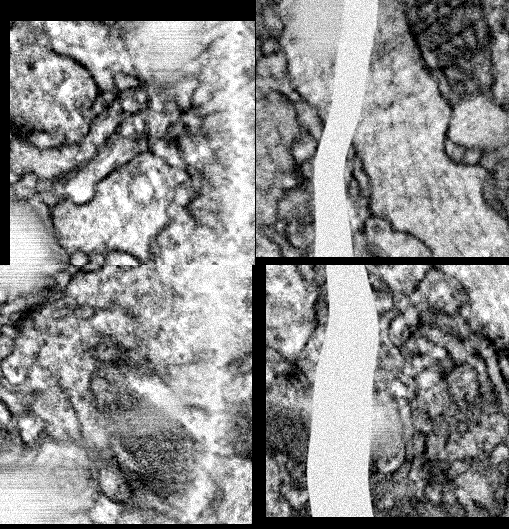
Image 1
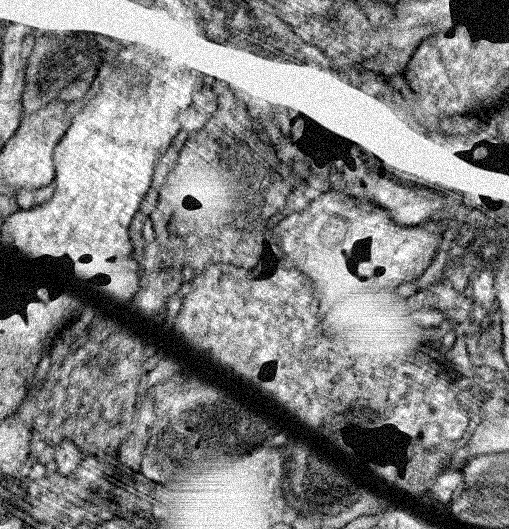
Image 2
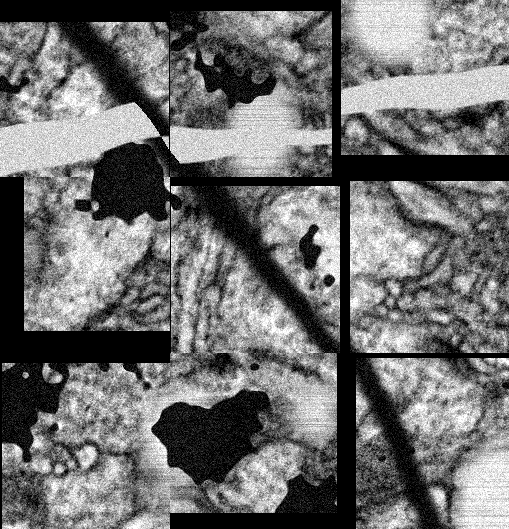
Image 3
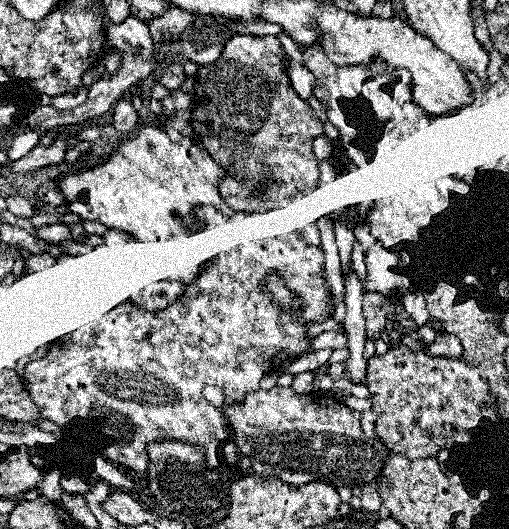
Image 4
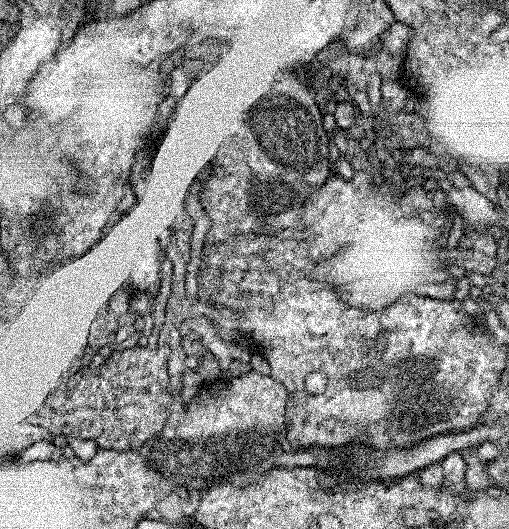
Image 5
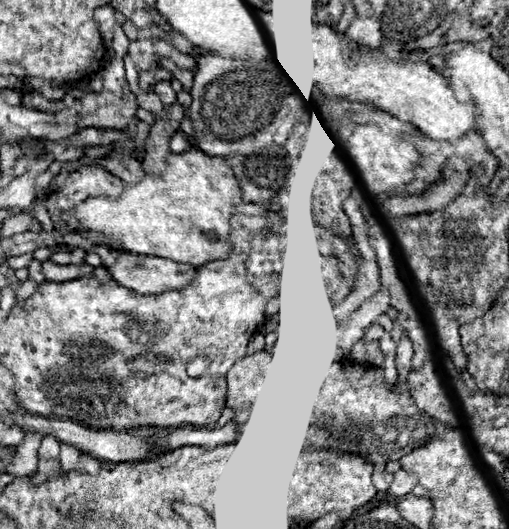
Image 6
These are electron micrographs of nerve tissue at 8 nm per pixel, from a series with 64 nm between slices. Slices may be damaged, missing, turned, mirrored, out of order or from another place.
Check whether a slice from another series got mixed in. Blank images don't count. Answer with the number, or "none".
none

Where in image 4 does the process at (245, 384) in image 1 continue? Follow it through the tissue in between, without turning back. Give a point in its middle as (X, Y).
(303, 384)

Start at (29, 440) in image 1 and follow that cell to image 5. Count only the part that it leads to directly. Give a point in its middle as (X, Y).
(487, 452)

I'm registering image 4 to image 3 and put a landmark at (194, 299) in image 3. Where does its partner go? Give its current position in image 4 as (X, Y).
(349, 311)

